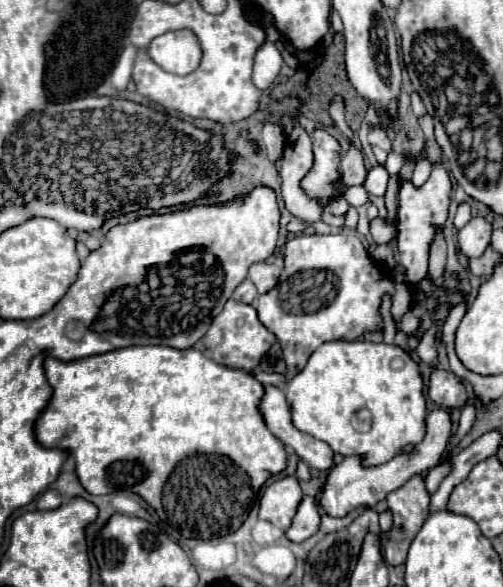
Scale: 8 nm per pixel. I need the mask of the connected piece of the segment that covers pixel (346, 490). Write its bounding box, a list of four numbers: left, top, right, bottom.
[319,409,453,517]

